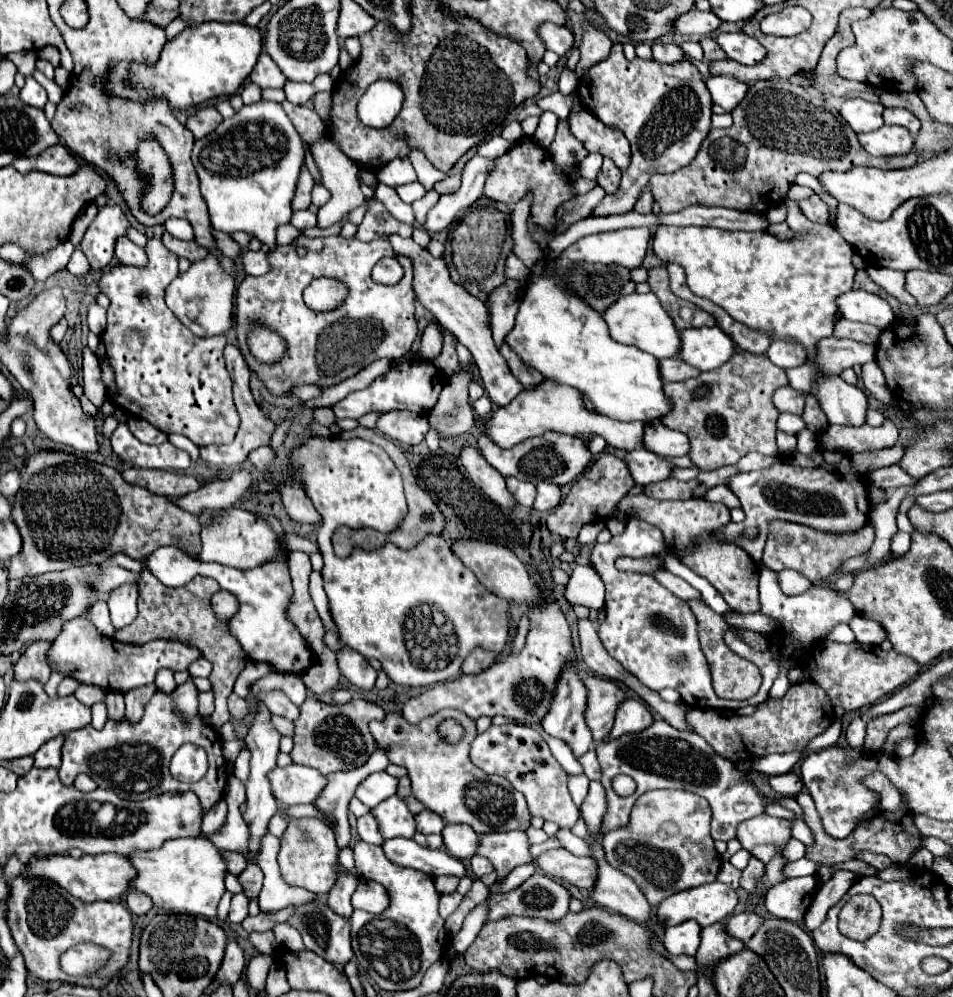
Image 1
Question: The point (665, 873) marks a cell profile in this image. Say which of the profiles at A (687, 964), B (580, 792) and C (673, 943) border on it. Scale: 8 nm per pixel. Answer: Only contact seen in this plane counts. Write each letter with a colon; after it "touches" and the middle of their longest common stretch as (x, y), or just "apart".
A: apart
B: apart
C: apart

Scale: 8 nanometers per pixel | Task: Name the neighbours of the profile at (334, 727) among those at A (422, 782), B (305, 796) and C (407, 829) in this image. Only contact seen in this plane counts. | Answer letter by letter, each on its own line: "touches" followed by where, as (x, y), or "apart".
A: touches (371, 731)
B: touches (312, 767)
C: apart

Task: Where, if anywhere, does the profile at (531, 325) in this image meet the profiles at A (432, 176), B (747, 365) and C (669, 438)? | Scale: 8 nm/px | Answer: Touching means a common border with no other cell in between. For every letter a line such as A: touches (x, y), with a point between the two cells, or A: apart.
A: apart
B: touches (670, 399)
C: touches (653, 421)

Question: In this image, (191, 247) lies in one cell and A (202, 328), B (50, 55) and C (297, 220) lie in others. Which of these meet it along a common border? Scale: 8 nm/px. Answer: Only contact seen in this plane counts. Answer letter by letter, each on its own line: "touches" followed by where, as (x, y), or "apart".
A: touches (201, 259)
B: apart
C: apart

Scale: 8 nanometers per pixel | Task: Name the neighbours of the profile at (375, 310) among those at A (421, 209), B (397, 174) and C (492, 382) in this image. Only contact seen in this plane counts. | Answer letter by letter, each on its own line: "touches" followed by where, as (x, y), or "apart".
A: apart
B: apart
C: touches (409, 260)

